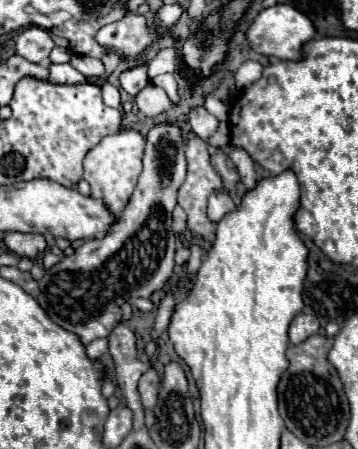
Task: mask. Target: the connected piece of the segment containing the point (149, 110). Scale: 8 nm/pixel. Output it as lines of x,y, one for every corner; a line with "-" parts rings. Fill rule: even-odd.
149,83
145,89
141,89
137,95
135,95
135,101
133,101
147,117
159,117
161,113
171,113
171,109
175,107
171,101
169,101
169,97
167,97
167,93
161,89
161,87
157,87
157,85
153,85
153,83

